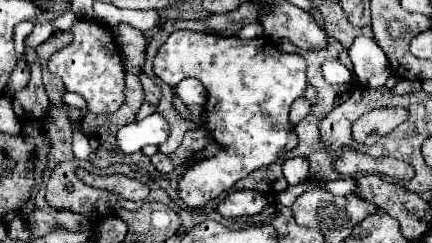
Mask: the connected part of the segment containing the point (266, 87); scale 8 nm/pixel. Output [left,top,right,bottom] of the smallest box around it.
[152,29,306,207]

